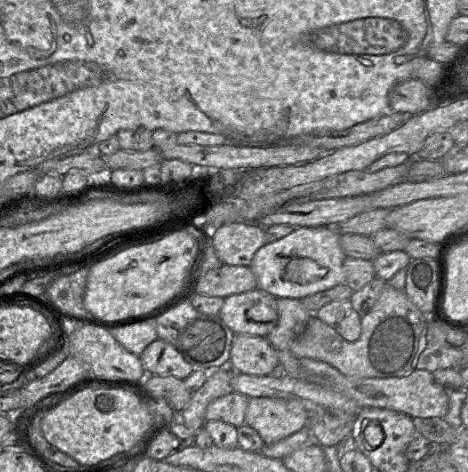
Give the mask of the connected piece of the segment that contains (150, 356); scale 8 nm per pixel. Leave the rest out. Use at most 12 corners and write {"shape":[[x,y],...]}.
{"shape":[[159,338],[140,359],[147,375],[185,380],[195,370]]}

